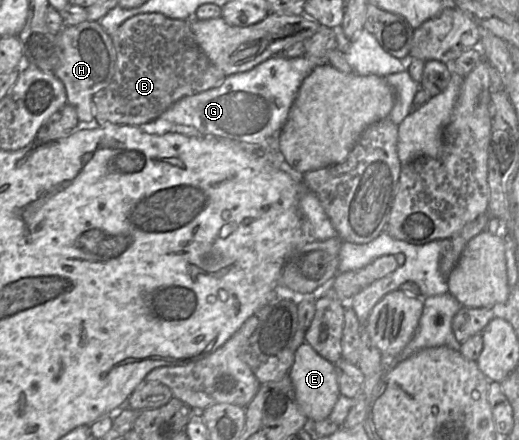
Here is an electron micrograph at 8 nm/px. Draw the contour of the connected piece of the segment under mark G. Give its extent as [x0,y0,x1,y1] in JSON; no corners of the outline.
[159,55,315,144]

